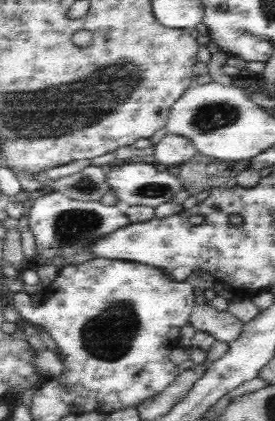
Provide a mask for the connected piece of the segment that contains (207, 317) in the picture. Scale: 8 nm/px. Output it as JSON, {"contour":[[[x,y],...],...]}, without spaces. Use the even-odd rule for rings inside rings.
{"contour":[[[195,304],[188,322],[196,331],[204,331],[217,341],[229,344],[241,337],[245,325],[229,312],[217,311],[211,304],[204,306]]]}

